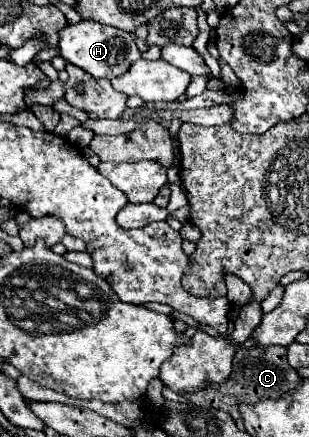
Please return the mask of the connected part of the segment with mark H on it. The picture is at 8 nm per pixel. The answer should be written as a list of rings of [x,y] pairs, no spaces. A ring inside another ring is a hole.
[[[82,19],[76,25],[66,25],[60,31],[58,49],[62,51],[62,57],[68,63],[82,67],[92,77],[104,77],[104,79],[114,79],[116,75],[124,75],[130,69],[130,65],[142,57],[142,53],[134,43],[132,33],[124,33],[122,29],[100,25],[98,21],[88,21],[88,19]]]

